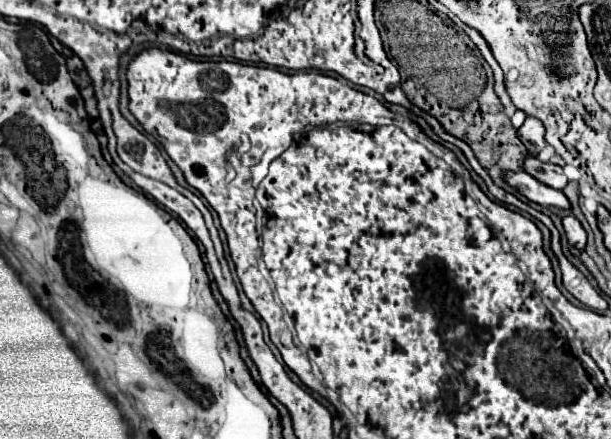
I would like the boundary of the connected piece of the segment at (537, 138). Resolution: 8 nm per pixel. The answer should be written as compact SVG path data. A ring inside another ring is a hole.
M527 117L525 123L519 127L519 135L523 141L531 143L539 151L545 147L545 127L537 117Z

